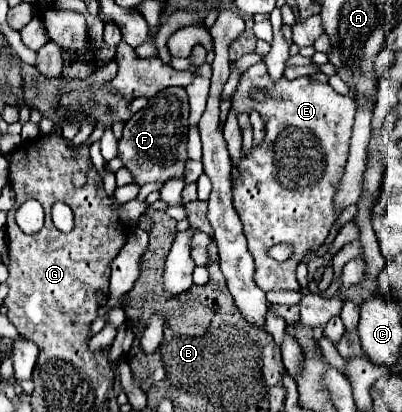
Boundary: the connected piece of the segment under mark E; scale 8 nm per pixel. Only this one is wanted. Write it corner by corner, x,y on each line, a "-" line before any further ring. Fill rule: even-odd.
257,63
243,73
239,87
233,95
233,107
235,113
257,109
261,115
269,115
263,143
253,145
251,153
243,155
241,165
233,167
233,207
243,223
243,231
249,241
249,251
255,259
255,281
263,291
299,291
301,287
295,279
295,267
301,263
301,259
307,255
311,247
321,245
327,239
331,225
337,219
331,203
349,155
349,137
353,129
355,103
351,97
335,93
327,83
319,83
309,77
299,77
293,81
281,77
275,83
267,73
265,63
-
251,91
265,91
267,99
255,101
251,97
-
277,243
287,243
293,249
287,261
275,261
267,255
267,249

